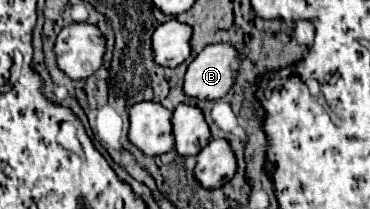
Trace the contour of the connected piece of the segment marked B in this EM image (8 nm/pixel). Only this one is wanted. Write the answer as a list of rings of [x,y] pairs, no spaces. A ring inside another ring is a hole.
[[[211,44],[187,66],[185,94],[199,100],[223,98],[237,80],[241,54],[233,44]]]

